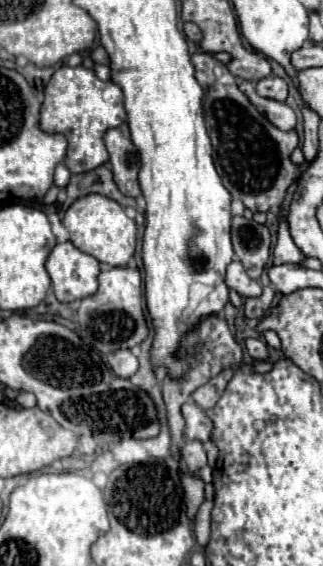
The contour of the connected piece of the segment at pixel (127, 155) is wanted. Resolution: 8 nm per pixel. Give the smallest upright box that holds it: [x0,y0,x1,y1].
[103,123,141,197]

